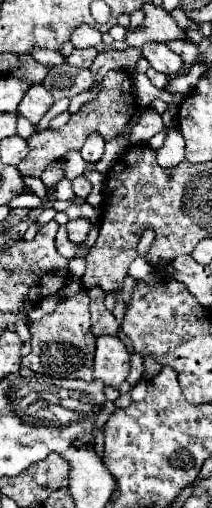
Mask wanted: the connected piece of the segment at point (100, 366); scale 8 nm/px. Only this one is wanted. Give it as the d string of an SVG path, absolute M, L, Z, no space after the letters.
M99 337L93 379L103 381L107 387L119 387L129 373L129 353L119 337Z

